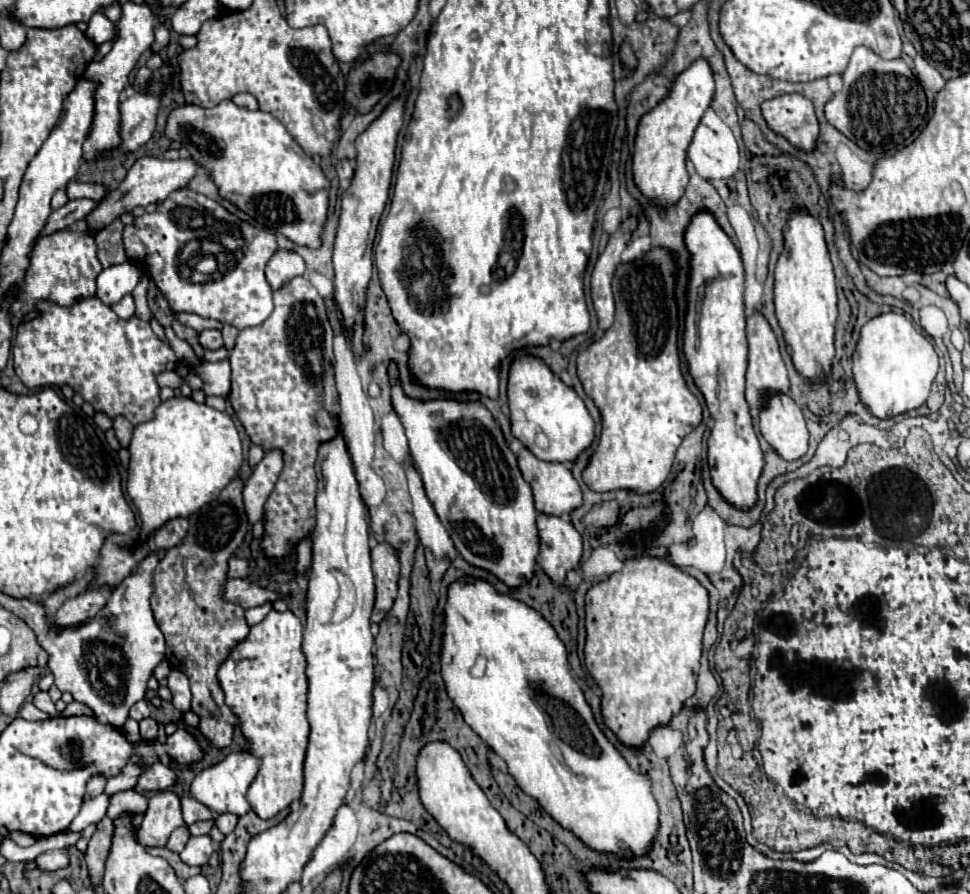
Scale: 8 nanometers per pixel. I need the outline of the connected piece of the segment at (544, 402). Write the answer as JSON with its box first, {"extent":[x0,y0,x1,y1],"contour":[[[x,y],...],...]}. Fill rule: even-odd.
{"extent":[507,359,595,463],"contour":[[[515,359],[509,371],[507,393],[511,409],[511,431],[537,459],[549,463],[573,463],[595,441],[595,421],[591,419],[583,399],[557,375],[553,375],[541,359]],[[541,433],[547,437],[547,447],[537,445],[537,437]]]}

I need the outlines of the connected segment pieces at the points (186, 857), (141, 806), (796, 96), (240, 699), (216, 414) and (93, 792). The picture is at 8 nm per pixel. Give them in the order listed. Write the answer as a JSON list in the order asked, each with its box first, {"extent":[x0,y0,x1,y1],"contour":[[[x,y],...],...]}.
[{"extent":[181,835,215,865],"contour":[[[201,835],[201,837],[191,837],[185,845],[185,849],[181,851],[181,861],[187,865],[205,865],[209,861],[209,857],[213,855],[215,847],[209,835]]]},{"extent":[107,789,147,819],"contour":[[[127,789],[127,791],[119,791],[115,795],[109,797],[109,807],[107,807],[107,815],[111,819],[115,819],[115,815],[119,815],[119,811],[123,811],[123,807],[127,807],[127,811],[135,811],[137,813],[145,813],[147,809],[147,797],[135,789]]]},{"extent":[761,93,819,153],"contour":[[[785,93],[773,97],[773,101],[765,101],[763,107],[771,107],[761,109],[771,131],[785,137],[799,151],[811,153],[817,149],[819,121],[811,99],[801,93]]]},{"extent":[219,609,309,819],"contour":[[[271,609],[267,617],[251,627],[251,633],[229,659],[219,669],[219,681],[225,691],[225,701],[235,711],[241,721],[243,735],[249,739],[249,751],[261,757],[261,767],[247,791],[247,799],[253,811],[261,819],[275,817],[281,809],[289,807],[293,801],[301,797],[303,791],[303,761],[307,751],[307,737],[309,737],[309,721],[307,721],[307,675],[305,675],[305,655],[301,651],[301,637],[303,625],[291,613],[279,613]]]},{"extent":[127,395,243,535],"contour":[[[185,395],[163,401],[155,409],[153,419],[135,427],[129,453],[127,493],[139,509],[143,521],[141,535],[155,531],[159,523],[175,515],[189,517],[203,503],[215,499],[239,473],[243,461],[241,437],[233,419],[225,411],[217,411]]]},{"extent":[87,773,107,797],"contour":[[[95,773],[89,781],[87,781],[87,797],[97,797],[103,793],[107,783],[107,777],[103,773]]]}]

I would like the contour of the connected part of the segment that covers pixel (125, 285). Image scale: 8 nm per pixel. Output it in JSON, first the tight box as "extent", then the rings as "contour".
{"extent":[97,261,141,305],"contour":[[[125,261],[123,265],[113,265],[109,269],[103,269],[101,275],[97,277],[97,297],[103,303],[113,305],[135,289],[139,277],[141,269],[133,261]]]}

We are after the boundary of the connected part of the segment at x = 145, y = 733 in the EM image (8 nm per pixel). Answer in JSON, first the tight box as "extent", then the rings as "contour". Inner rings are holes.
{"extent":[139,717,158,741],"contour":[[[150,717],[139,722],[139,729],[145,741],[153,741],[158,738],[158,724]]]}

